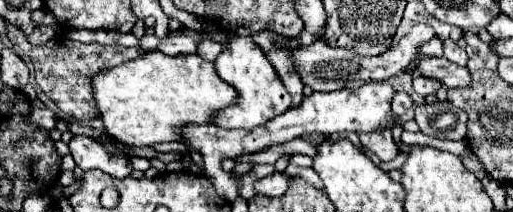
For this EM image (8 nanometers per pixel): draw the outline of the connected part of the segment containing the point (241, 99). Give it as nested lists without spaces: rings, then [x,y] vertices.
[[[233,36],[225,44],[221,56],[217,56],[217,60],[213,64],[215,64],[217,74],[237,90],[237,100],[215,114],[215,118],[213,118],[215,126],[227,128],[227,130],[235,130],[235,128],[249,130],[249,128],[265,126],[269,120],[273,120],[275,116],[289,110],[291,96],[287,94],[285,86],[281,84],[275,68],[271,66],[269,58],[265,56],[265,52],[251,38]]]

